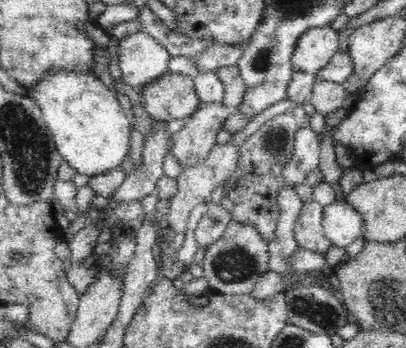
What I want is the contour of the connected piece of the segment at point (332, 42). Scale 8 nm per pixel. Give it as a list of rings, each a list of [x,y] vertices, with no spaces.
[[[327,26],[313,28],[299,39],[293,55],[294,70],[317,76],[341,51],[340,32]]]

